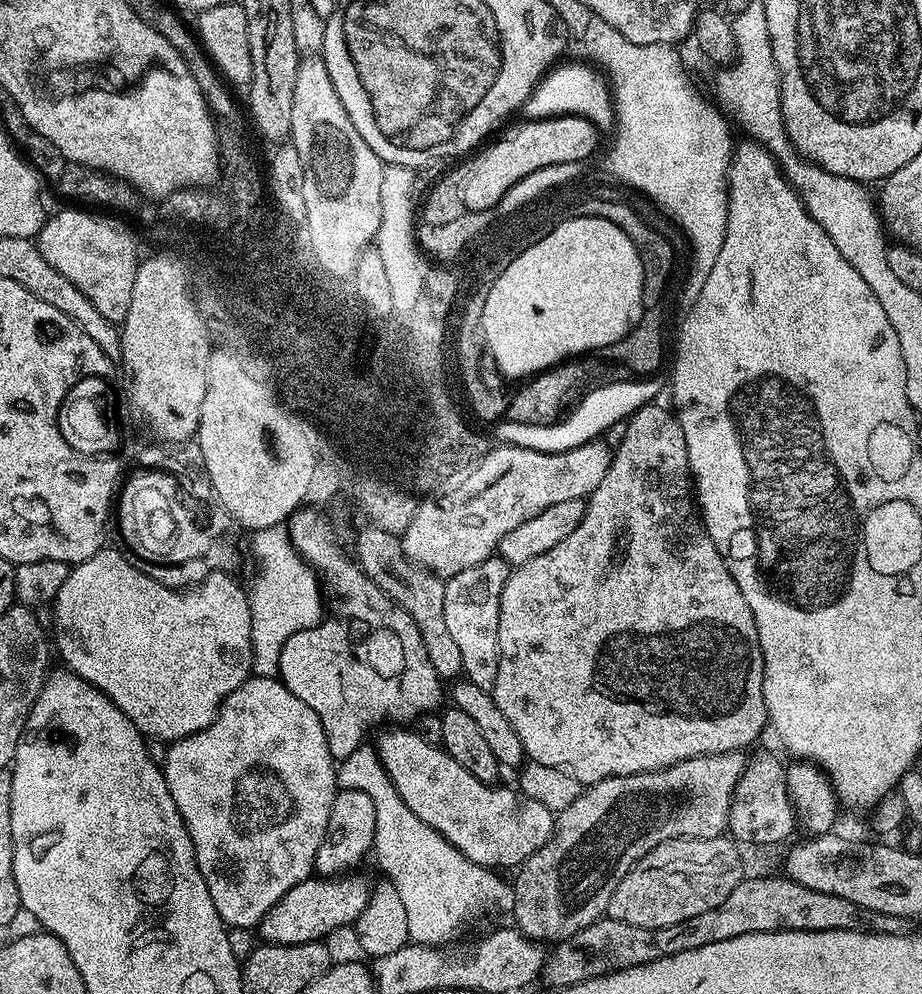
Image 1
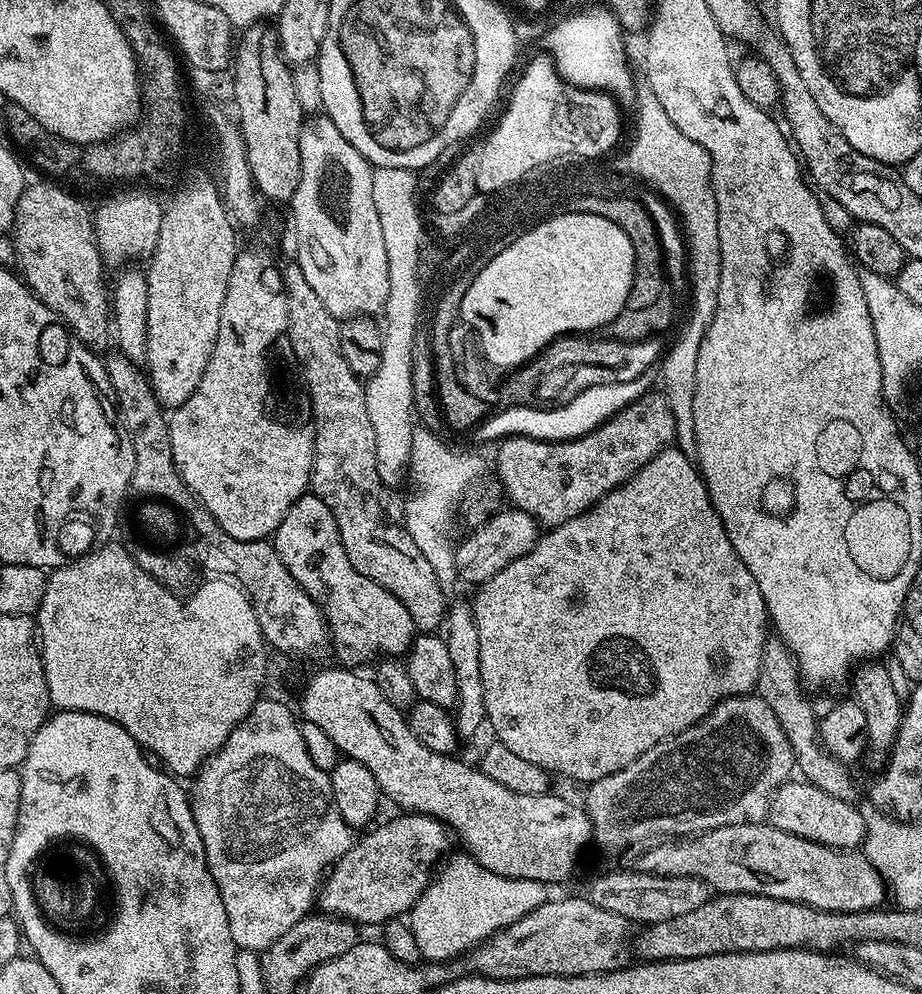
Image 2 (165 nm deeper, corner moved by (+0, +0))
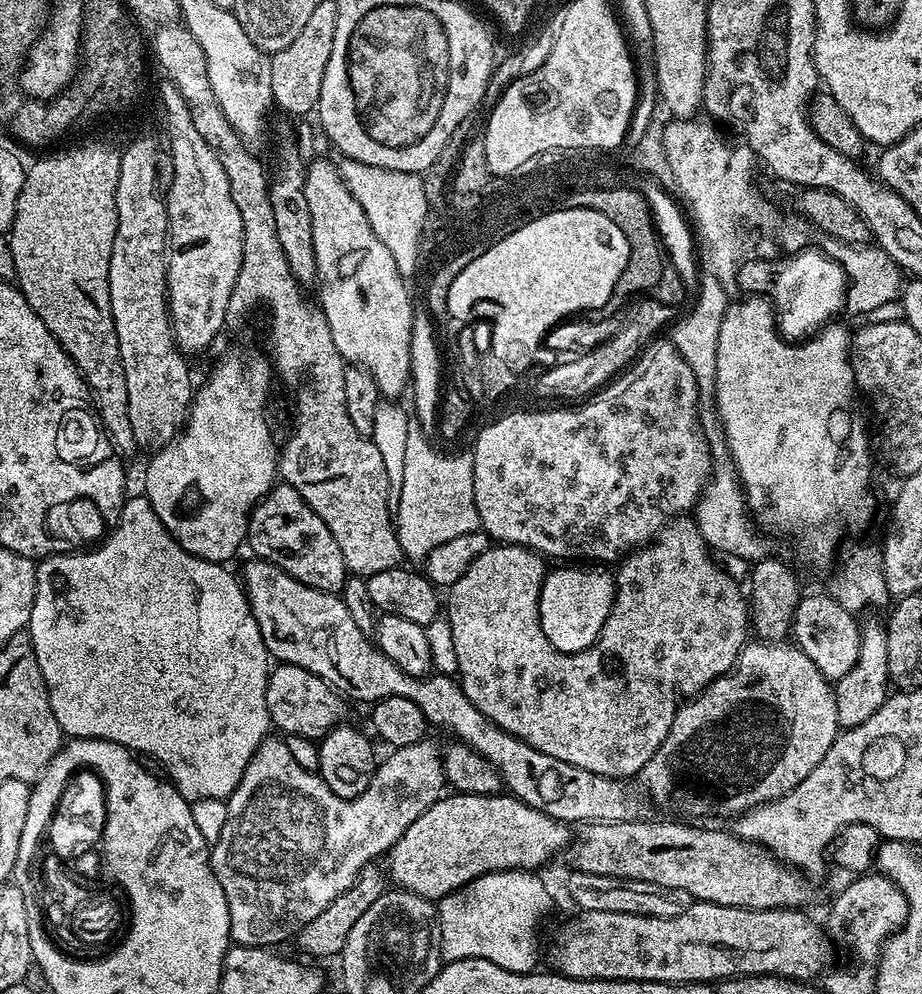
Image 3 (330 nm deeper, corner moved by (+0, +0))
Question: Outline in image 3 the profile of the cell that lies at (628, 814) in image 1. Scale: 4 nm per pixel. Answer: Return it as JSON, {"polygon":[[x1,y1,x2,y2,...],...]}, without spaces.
{"polygon":[[749,642,744,645,743,650,736,658,735,668,727,676,719,676,704,691,697,692,695,696,685,699,681,703,674,722,670,726,670,734,666,734,662,746,658,746,654,758,650,758,650,762,646,762,639,779,644,780,644,788,648,791,649,798,658,807,672,807,674,811,684,815,681,817,728,816,727,818,735,818,742,812,749,812,750,809,757,808,760,804,777,800,779,796,786,794,794,786,798,786,798,782,802,782,802,778,806,778,806,774,810,774,810,770,814,770,814,766,818,766,818,762,822,762,822,758,826,758,826,750,830,750,830,746,836,741,840,731,838,706,833,685,818,670,818,666,814,666,814,662,810,662,810,658,806,658,806,654,801,648,791,646,786,642]]}

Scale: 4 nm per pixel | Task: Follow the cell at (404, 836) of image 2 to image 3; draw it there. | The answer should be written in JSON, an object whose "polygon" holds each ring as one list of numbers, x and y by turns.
{"polygon":[[456,792,441,796,430,810,418,814,410,826,406,826,406,834,394,842,394,846,386,853,386,876,393,885,403,891,413,892,422,898,439,902,444,896,466,887,472,880,485,876,488,872,514,872,517,870,540,870,543,864,548,864,561,850,570,844,570,828,562,820,556,820,545,812,523,804,517,796,497,794,483,796,482,794,466,794]]}

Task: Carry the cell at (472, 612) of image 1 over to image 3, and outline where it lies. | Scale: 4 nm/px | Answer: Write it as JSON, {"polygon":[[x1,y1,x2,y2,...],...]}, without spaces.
{"polygon":[[265,738,250,758,242,782,238,782,226,801,228,813,220,837,210,848,212,869,218,882,222,882,230,910,232,940,245,948,271,949,276,946,272,944,291,941,306,922,318,918,334,898,356,881,367,864,383,857,406,834,406,826,418,814,430,810,446,792,442,752,428,738,410,746,392,748,389,756,377,763,364,793,352,800,334,794,317,773,302,770,283,739,272,739]]}

